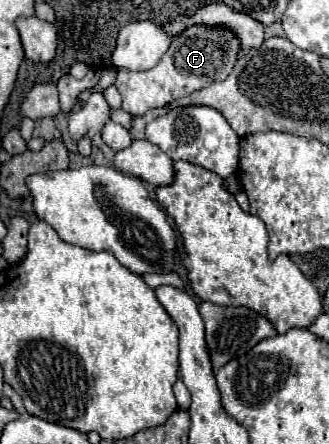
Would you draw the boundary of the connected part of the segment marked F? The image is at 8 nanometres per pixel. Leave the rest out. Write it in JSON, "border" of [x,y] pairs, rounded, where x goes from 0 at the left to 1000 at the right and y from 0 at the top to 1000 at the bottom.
{"border":[[[587,56],[520,92],[508,119],[465,155],[429,164],[380,155],[356,160],[350,196],[368,209],[374,245],[404,264],[416,264],[453,245],[502,241],[544,218],[623,200],[653,182],[678,182],[702,164],[726,115],[733,115],[726,92],[720,83],[708,83],[708,74],[684,65],[635,65],[623,56]]]}

